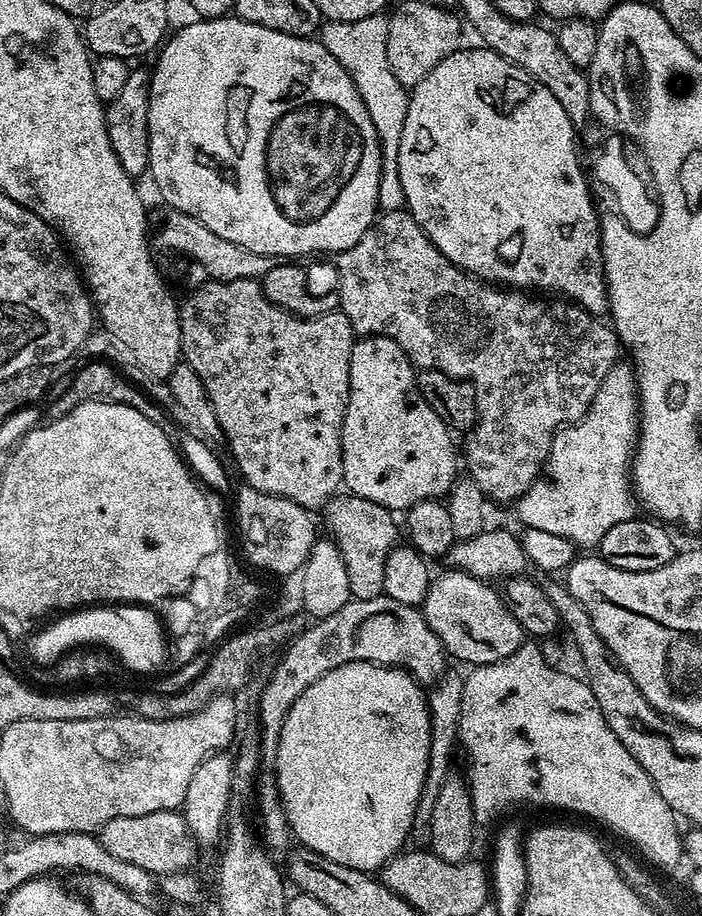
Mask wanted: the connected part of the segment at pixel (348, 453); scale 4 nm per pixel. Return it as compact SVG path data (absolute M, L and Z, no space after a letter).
M362 336L353 343L352 353L350 354L350 390L348 391L348 405L344 415L344 425L342 426L343 487L353 496L360 496L370 502L378 502L378 506L389 510L397 510L396 508L407 510L423 500L447 497L452 490L453 484L458 479L458 473L456 473L458 448L457 445L456 448L452 445L451 434L453 435L453 433L450 431L449 425L444 423L444 419L428 405L426 398L422 398L422 394L416 385L416 374L417 369L414 367L412 359L402 350L402 346L398 346L398 342L394 342L390 338L385 336Z

